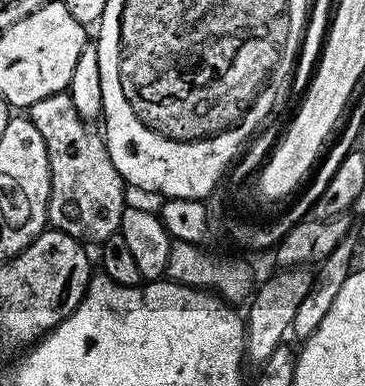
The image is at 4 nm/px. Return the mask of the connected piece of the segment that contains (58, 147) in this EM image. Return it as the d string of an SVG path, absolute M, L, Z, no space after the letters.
M68 93L36 101L28 108L28 118L36 125L40 137L44 137L44 149L48 149L50 196L46 217L49 226L68 233L68 237L83 245L101 245L108 237L119 234L122 214L128 206L127 188L116 165L112 165L105 138L101 134L93 135L86 128L89 127L87 120L80 117Z

